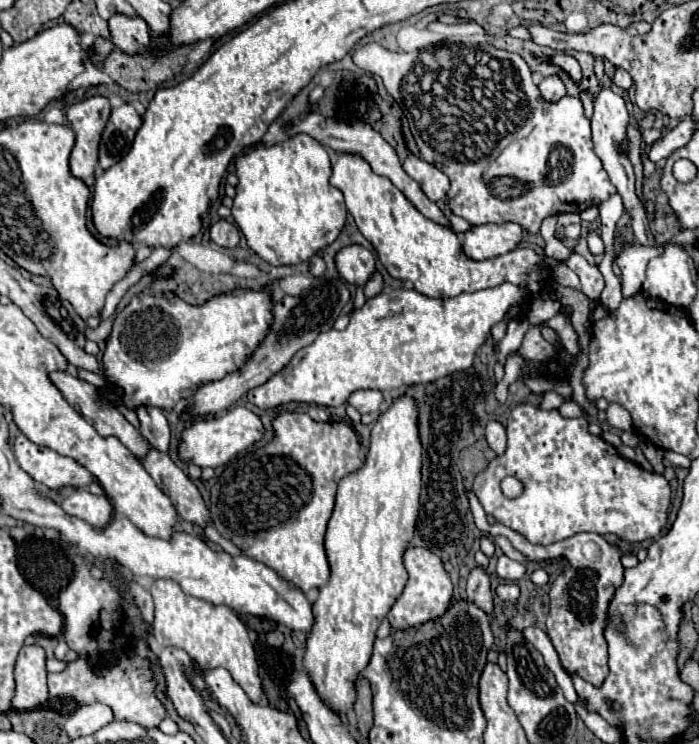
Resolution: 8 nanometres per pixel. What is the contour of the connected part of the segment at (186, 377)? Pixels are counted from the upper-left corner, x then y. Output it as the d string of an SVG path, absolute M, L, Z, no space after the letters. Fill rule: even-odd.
M233 290L229 294L213 296L203 306L191 306L177 296L133 296L131 302L117 314L103 354L107 388L121 386L125 390L123 402L131 410L137 406L157 406L171 410L181 398L193 396L203 384L221 380L225 374L237 370L237 366L241 366L241 362L245 362L245 358L253 352L253 346L265 338L265 330L269 330L269 318L271 298L267 290Z

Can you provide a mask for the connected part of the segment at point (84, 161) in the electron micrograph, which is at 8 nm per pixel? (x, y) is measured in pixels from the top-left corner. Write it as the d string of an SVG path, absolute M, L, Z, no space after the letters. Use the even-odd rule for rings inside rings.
M93 96L83 102L73 104L67 110L67 118L77 136L69 166L71 174L79 180L87 180L95 174L97 168L97 142L109 120L109 100L103 96Z

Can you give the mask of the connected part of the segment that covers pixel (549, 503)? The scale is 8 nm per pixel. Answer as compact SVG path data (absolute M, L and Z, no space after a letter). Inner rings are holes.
M527 404L513 408L507 418L507 452L493 458L473 484L483 510L495 516L497 522L527 536L533 544L553 544L579 532L617 534L627 542L643 542L645 536L657 536L665 526L663 518L667 518L671 504L669 482L661 474L647 472L639 464L625 460L613 444L593 436L587 426L585 418L563 418L559 410L537 410ZM509 474L525 484L525 492L515 500L509 500L499 488L499 482Z

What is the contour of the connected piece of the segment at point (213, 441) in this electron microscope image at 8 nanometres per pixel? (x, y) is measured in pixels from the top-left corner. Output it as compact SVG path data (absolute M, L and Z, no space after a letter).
M237 406L233 410L227 410L223 416L195 420L195 424L191 424L181 432L177 454L187 464L197 464L199 468L217 468L227 464L241 450L259 442L261 436L263 436L263 424L259 416L243 406Z

